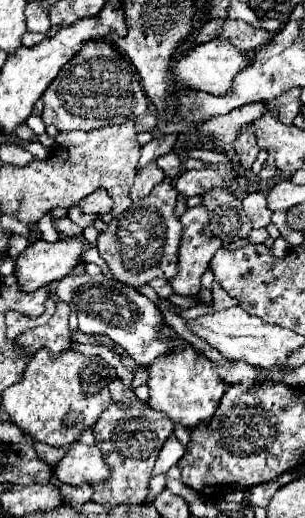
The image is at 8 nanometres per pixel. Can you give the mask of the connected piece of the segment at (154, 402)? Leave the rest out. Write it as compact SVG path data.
M187 346L181 352L157 358L149 368L149 404L153 410L163 412L171 422L185 426L187 430L193 430L199 424L211 422L219 400L227 386L223 380L213 372L209 358L201 356L195 348Z

